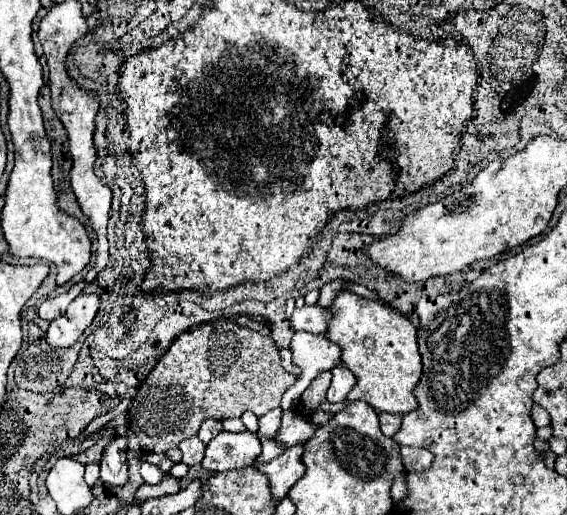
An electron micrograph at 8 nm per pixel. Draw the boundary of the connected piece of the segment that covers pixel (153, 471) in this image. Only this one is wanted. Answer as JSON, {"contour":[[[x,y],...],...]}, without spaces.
{"contour":[[[143,462],[143,464],[141,464],[139,474],[141,474],[141,478],[145,480],[145,484],[159,484],[159,482],[163,480],[163,472],[161,472],[157,466],[149,464],[149,462]]]}

